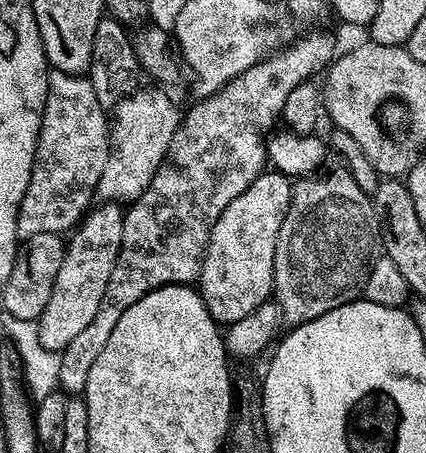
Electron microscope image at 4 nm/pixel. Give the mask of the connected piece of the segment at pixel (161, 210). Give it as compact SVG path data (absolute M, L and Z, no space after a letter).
M316 32L305 33L308 34L305 38L297 37L276 53L265 56L261 62L254 64L254 68L227 82L221 90L196 100L200 102L194 103L181 117L180 127L174 132L174 140L170 140L170 148L154 180L150 180L146 192L142 192L142 196L124 210L121 250L114 264L114 272L110 272L110 284L106 284L106 296L102 296L98 313L95 314L94 320L90 320L90 324L86 324L86 329L76 339L70 340L70 344L66 344L66 348L59 351L59 389L72 396L83 395L94 360L98 360L102 348L106 348L106 340L110 340L114 324L118 324L122 312L126 312L130 304L138 304L142 296L163 286L192 284L199 279L200 265L204 262L210 232L218 216L226 212L226 204L230 204L230 200L242 196L242 192L246 192L246 188L250 188L250 184L254 184L254 180L258 180L258 176L265 173L268 151L266 136L261 131L273 129L272 121L275 118L277 121L284 113L286 96L290 96L290 92L298 88L298 84L316 76L312 74L319 75L337 53L336 42L330 35L312 33Z

